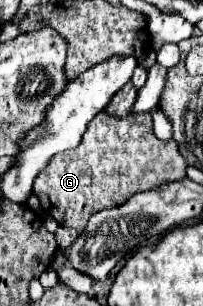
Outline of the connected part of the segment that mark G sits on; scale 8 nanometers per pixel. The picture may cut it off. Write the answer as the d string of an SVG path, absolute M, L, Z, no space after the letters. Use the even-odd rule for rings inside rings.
M100 112L94 116L94 120L88 124L88 130L84 132L84 140L80 142L78 150L68 150L52 156L50 164L36 176L36 194L42 200L42 208L60 224L70 226L82 232L86 228L86 222L92 214L122 206L130 196L146 190L154 190L160 184L174 182L186 178L186 160L178 150L176 140L158 140L152 130L152 116L148 112L126 116L126 118L114 118L106 112Z

